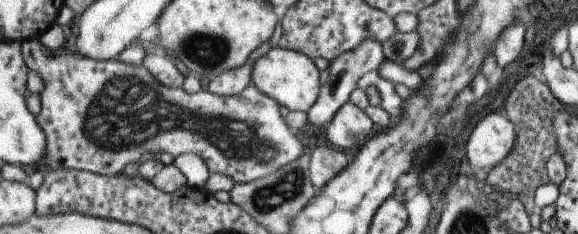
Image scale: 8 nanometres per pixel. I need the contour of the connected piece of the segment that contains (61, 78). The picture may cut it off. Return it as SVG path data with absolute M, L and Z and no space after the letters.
M38 38L27 39L20 43L20 51L28 70L38 71L43 83L42 93L40 94L39 113L34 116L34 119L46 138L46 149L44 150L44 157L40 162L44 171L51 169L73 169L74 171L87 171L88 173L101 176L113 176L121 173L121 169L125 164L137 161L141 158L141 154L145 154L146 152L154 157L161 152L167 152L167 154L171 154L173 157L189 153L201 159L207 167L208 172L219 172L219 174L231 178L234 184L247 184L252 180L267 176L271 171L277 170L283 165L289 164L303 153L301 141L293 134L294 132L290 130L288 124L279 115L278 102L264 95L251 84L247 85L239 94L224 97L207 91L205 87L202 87L196 93L188 94L181 87L174 89L158 83L141 65L127 65L115 59L93 61L89 57L76 56L75 53L57 55L52 53L50 56L45 56L45 54L39 51L39 45Z

